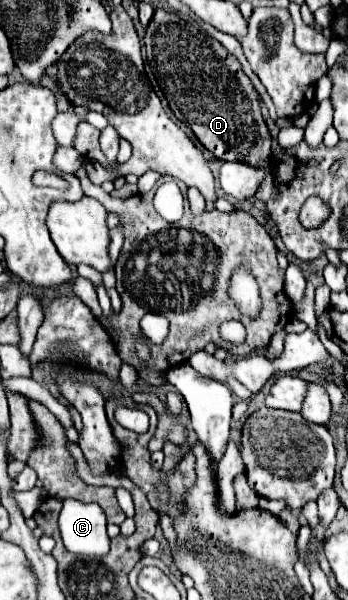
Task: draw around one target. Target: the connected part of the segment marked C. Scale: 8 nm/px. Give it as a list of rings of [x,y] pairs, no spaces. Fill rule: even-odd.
[[[66,499],[58,523],[64,547],[70,553],[86,557],[108,553],[110,537],[106,533],[106,515],[100,505]]]

